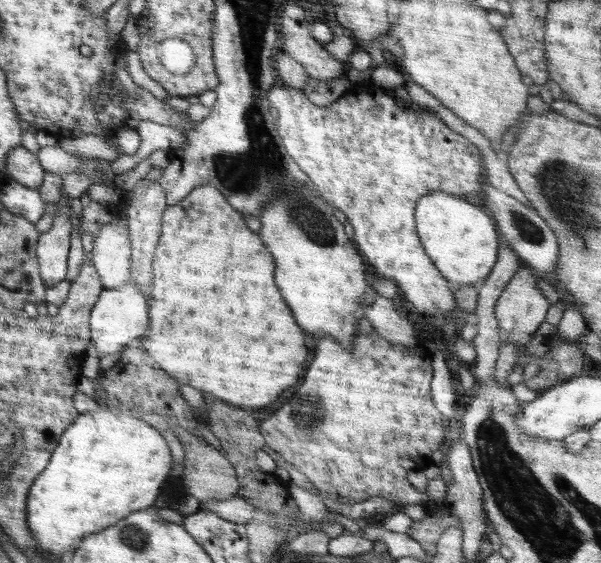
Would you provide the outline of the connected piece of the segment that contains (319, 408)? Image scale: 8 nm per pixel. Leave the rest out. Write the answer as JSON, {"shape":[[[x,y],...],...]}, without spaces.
{"shape":[[[376,332],[370,334],[358,333],[354,337],[352,348],[346,350],[342,350],[330,336],[326,336],[326,338],[320,340],[320,346],[316,350],[318,354],[314,356],[312,368],[306,370],[304,384],[298,388],[296,398],[292,398],[286,406],[282,406],[280,412],[274,412],[270,418],[261,421],[259,429],[264,436],[265,444],[282,458],[285,458],[286,462],[290,462],[290,466],[295,466],[297,470],[302,472],[314,484],[314,488],[321,498],[331,498],[334,501],[342,502],[342,504],[364,502],[372,496],[380,496],[380,498],[404,505],[424,503],[425,497],[410,485],[406,476],[408,476],[408,470],[423,471],[428,466],[435,464],[431,456],[439,450],[440,445],[444,442],[444,426],[442,425],[444,418],[440,411],[436,410],[436,406],[432,402],[432,394],[430,394],[433,364],[425,362],[418,353],[410,353],[408,349],[397,343],[387,342]]]}

